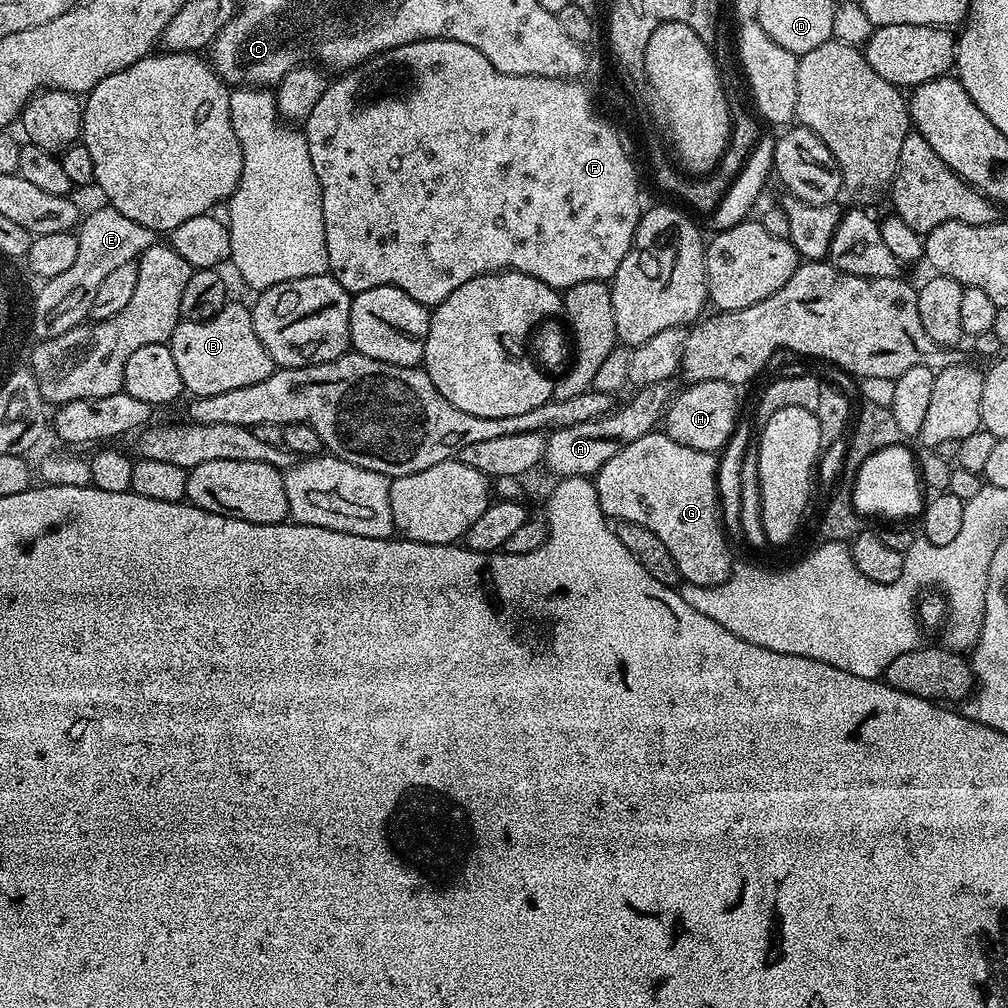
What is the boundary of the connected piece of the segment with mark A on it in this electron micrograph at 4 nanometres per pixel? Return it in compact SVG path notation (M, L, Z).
M655 384L649 388L639 389L636 397L625 408L617 407L606 416L600 416L590 422L580 422L578 426L566 426L551 431L546 438L546 450L543 463L553 472L553 477L565 476L595 477L597 470L606 466L618 450L630 446L630 442L638 442L647 432L653 431L661 423L668 411L669 403L674 395L668 384Z

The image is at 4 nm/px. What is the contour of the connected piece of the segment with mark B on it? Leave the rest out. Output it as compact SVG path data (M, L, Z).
M227 303L209 320L181 320L167 343L182 377L185 389L193 397L226 394L226 390L242 390L270 378L274 365L266 346L254 330L249 306Z

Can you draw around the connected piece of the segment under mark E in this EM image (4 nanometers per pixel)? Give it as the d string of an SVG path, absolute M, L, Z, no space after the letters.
M109 204L102 206L89 215L87 213L77 227L78 255L74 265L57 278L45 281L35 293L33 324L37 339L52 339L83 323L91 313L103 279L118 267L133 263L150 246L159 243L158 232L126 218Z

